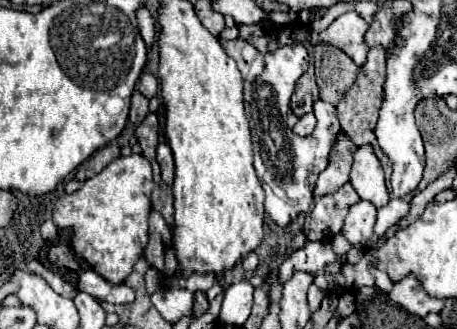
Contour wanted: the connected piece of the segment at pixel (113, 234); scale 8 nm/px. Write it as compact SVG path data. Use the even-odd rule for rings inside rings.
M143 155L117 157L75 193L59 197L53 207L53 221L57 227L73 229L71 245L79 257L87 259L105 281L121 285L147 247L151 191L151 163Z

